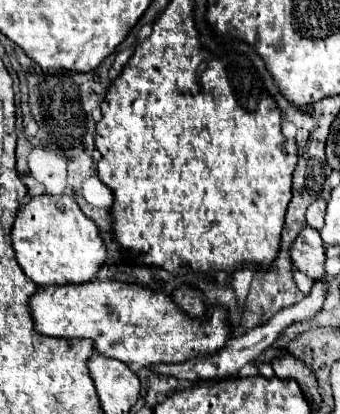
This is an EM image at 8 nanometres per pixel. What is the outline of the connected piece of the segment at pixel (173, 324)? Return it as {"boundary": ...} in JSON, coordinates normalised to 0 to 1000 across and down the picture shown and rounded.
{"boundary":[[[259,674],[247,684],[124,688],[88,717],[100,790],[118,809],[188,819],[271,819],[276,848],[347,867],[371,882],[476,882],[541,877],[582,857],[624,857],[676,814],[665,746],[629,742],[600,771],[541,761],[494,713],[435,703],[394,684],[347,674]]]}

